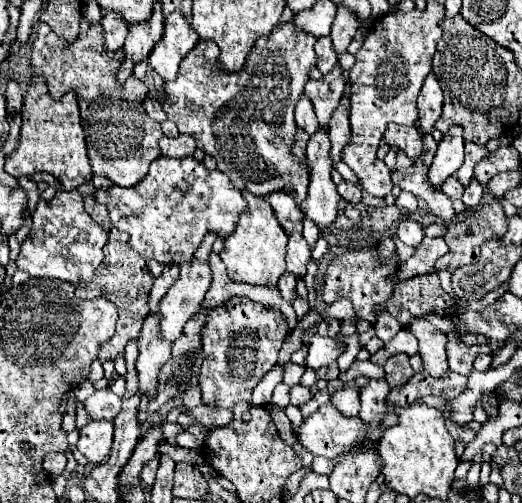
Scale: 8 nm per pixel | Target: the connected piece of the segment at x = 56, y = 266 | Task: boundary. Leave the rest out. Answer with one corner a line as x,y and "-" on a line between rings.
58,190
52,200
40,198
32,222
30,232
22,242
20,256
16,258
16,266
20,270
26,270
30,276
66,280
74,286
80,280
92,280
96,268
104,260
102,248
106,244
106,232
84,210
84,198
78,190

